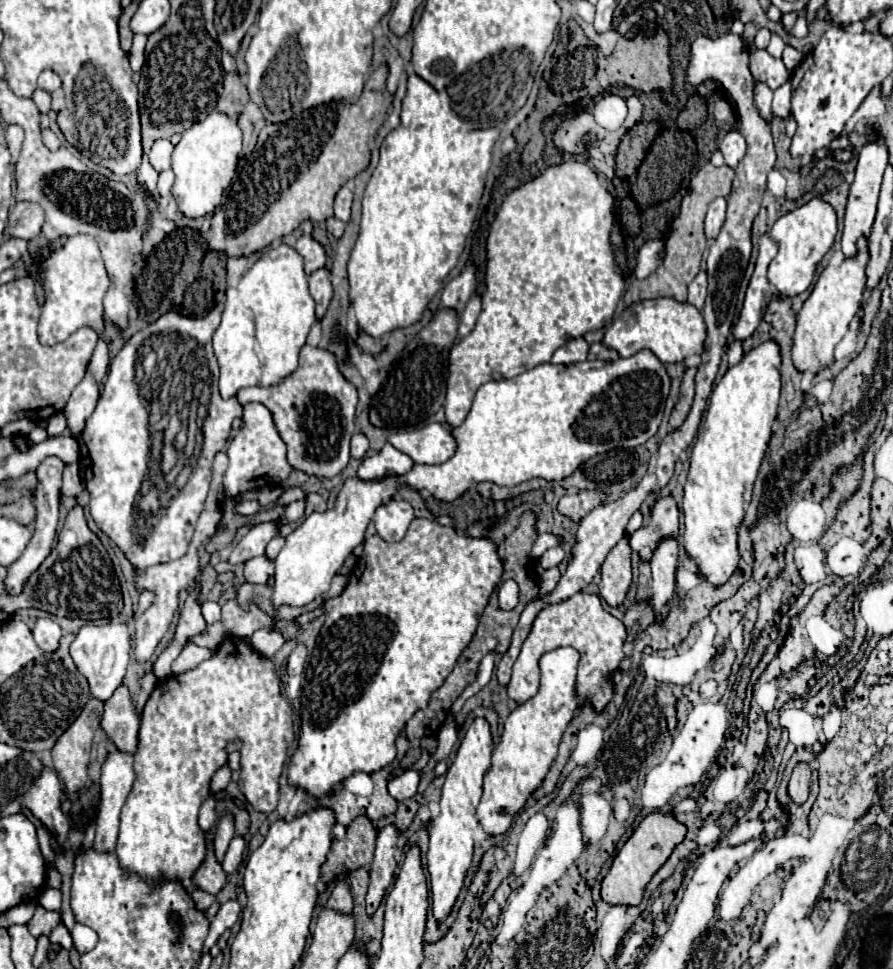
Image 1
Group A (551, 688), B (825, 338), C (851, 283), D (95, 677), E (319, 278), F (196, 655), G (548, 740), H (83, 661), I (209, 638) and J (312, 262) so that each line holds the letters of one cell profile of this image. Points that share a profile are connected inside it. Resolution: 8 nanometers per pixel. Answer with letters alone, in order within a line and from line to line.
A G
B C
D H
E
F
I
J

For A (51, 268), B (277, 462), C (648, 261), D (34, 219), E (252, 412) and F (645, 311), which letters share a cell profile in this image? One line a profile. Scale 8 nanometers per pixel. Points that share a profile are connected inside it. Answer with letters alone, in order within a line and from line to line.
A
B E
C
D
F

